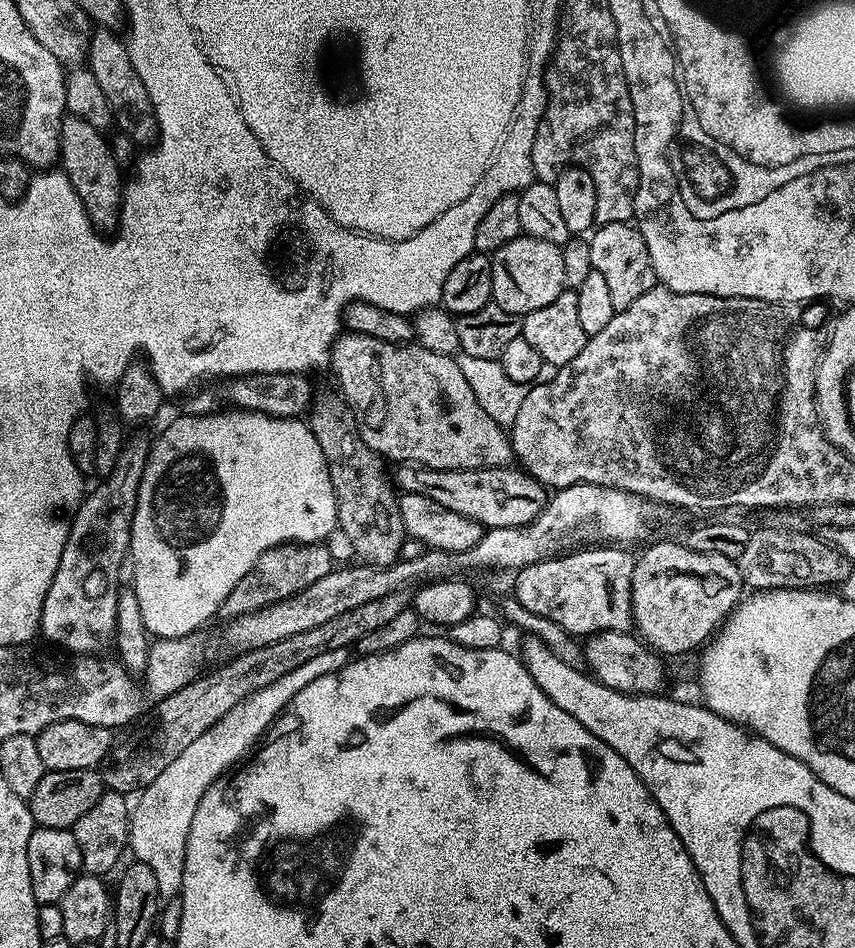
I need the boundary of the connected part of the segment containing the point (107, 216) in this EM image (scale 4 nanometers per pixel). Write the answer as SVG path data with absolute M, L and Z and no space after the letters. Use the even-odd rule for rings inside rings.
M65 115L60 131L59 167L68 176L79 200L83 202L93 225L102 232L113 231L119 225L120 204L123 200L123 181L120 180L120 164L108 145L103 131L82 118Z

